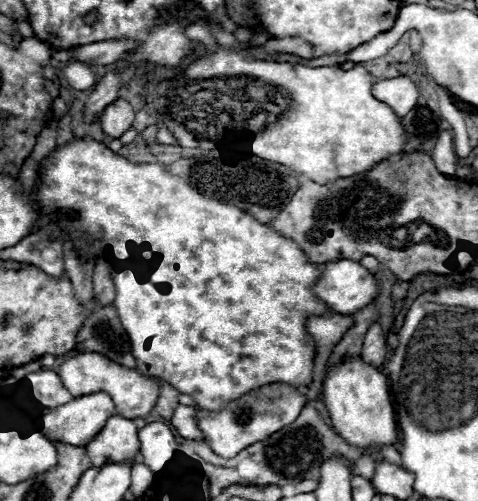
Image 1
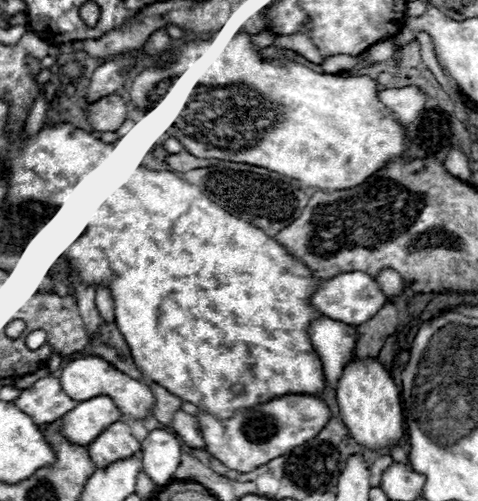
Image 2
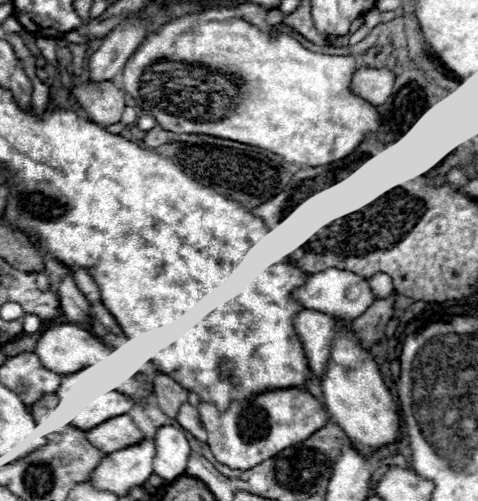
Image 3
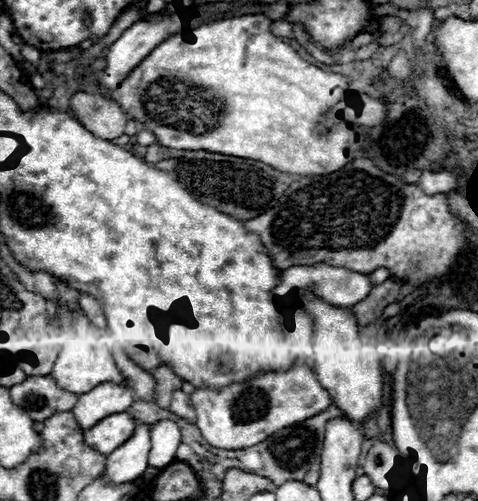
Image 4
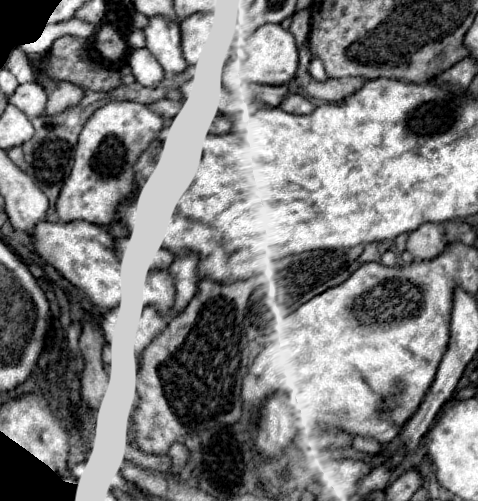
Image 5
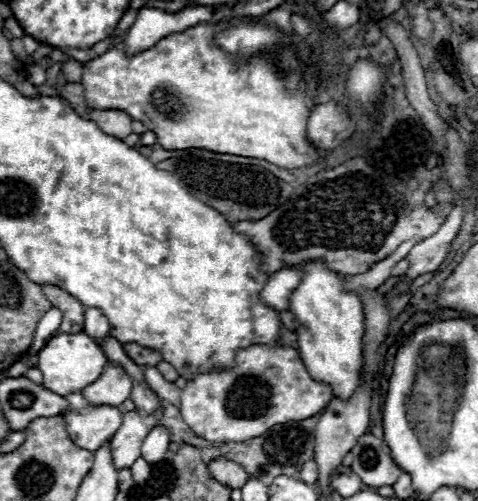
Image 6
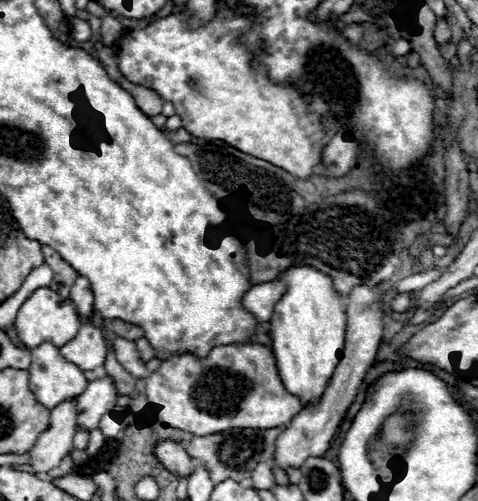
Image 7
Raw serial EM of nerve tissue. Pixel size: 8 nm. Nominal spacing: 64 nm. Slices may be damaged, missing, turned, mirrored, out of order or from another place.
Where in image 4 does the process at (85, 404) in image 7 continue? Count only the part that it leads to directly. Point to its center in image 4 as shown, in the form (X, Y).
(130, 460)

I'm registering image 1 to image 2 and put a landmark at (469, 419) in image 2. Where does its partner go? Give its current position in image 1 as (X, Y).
(456, 413)

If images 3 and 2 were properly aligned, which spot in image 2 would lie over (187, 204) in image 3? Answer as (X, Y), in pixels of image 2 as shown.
(206, 228)

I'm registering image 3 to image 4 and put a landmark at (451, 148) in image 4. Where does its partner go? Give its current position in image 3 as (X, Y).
(474, 157)

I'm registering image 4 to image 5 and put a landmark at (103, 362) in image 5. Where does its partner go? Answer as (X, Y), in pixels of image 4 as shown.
(395, 271)

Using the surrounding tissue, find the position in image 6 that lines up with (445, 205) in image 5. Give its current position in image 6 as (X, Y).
(75, 131)

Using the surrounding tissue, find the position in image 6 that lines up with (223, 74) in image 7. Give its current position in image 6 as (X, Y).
(184, 82)

